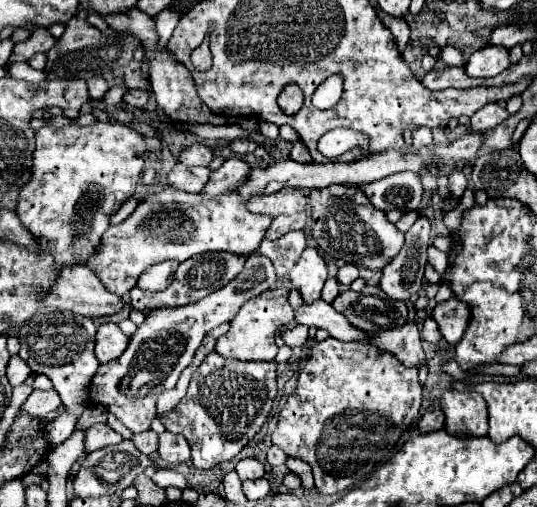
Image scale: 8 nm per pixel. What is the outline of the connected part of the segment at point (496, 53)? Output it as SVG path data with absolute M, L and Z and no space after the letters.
M483 47L475 51L467 61L467 75L469 77L495 77L509 69L509 49L505 47Z

